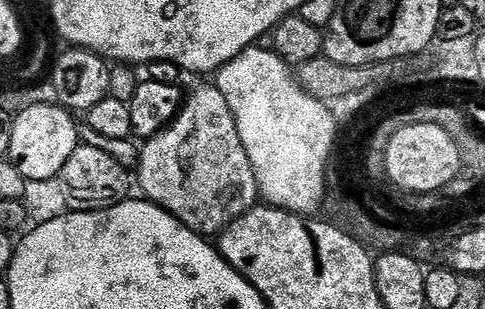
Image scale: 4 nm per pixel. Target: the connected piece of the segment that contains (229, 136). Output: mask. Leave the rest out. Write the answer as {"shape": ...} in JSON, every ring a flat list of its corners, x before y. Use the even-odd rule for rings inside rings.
{"shape":[[215,83,189,95,171,123,145,144,140,152,141,193,193,232,220,232,257,207,256,169,240,139,236,114]]}

